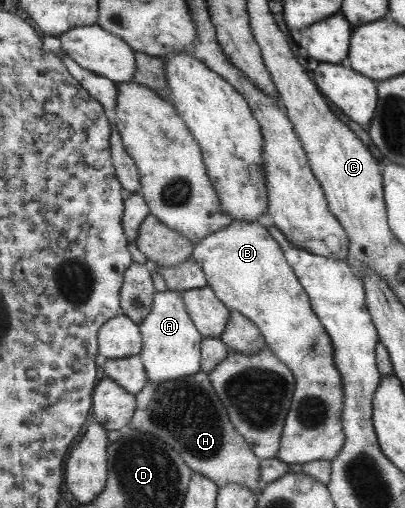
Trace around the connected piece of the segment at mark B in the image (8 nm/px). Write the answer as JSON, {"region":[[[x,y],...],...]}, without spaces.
{"region":[[[234,220],[226,228],[213,232],[194,244],[194,260],[202,265],[209,286],[226,304],[227,309],[242,313],[250,318],[266,338],[266,347],[294,372],[296,384],[293,403],[286,418],[285,431],[282,433],[281,447],[277,459],[290,463],[306,464],[308,461],[331,461],[343,447],[345,434],[341,415],[343,415],[343,388],[341,374],[335,367],[334,344],[325,326],[319,321],[310,302],[305,287],[298,281],[293,267],[286,260],[278,241],[269,229],[258,221]]]}

